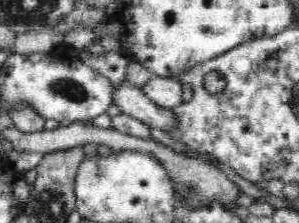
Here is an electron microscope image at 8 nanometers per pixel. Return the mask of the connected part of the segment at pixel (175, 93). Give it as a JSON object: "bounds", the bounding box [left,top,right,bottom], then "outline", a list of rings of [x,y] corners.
{"bounds":[141,76,182,110],"outline":[[[154,76],[146,85],[141,87],[142,94],[153,105],[161,109],[172,110],[179,106],[182,101],[182,83],[179,77]]]}

